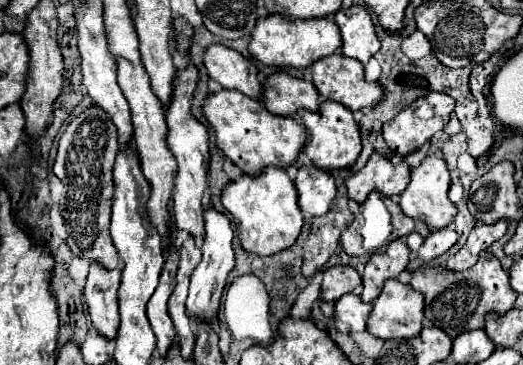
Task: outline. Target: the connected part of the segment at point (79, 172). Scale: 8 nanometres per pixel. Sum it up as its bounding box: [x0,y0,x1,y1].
[54,107,120,269]

